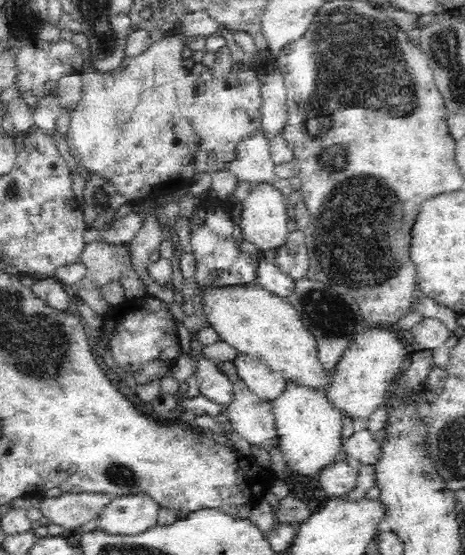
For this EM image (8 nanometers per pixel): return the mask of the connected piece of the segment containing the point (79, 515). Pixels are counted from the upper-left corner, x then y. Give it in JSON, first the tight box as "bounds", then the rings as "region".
{"bounds":[39,493,110,528],"region":[[[62,493],[61,496],[56,498],[46,497],[40,502],[39,509],[42,511],[43,517],[50,520],[50,524],[57,524],[62,528],[76,528],[76,526],[82,526],[98,517],[98,513],[104,510],[104,506],[106,506],[106,500],[110,499],[110,496],[106,495]]]}

